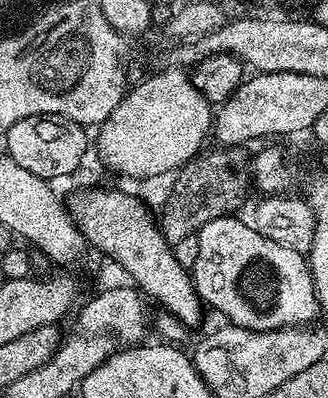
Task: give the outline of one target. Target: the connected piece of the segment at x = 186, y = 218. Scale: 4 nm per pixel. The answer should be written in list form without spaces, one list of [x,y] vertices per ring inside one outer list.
[[[221,146],[216,149],[200,153],[176,175],[178,178],[173,190],[162,214],[159,214],[163,237],[172,246],[194,235],[211,220],[236,213],[248,197],[251,174],[249,156],[244,153],[246,151],[239,146]]]

